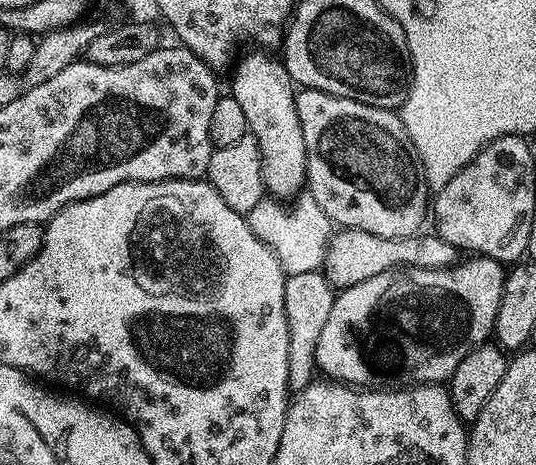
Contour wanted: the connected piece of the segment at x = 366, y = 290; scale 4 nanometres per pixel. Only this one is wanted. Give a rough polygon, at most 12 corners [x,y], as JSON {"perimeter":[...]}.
{"perimeter":[[399,265],[336,293],[329,382],[447,382],[493,336],[506,269]]}

